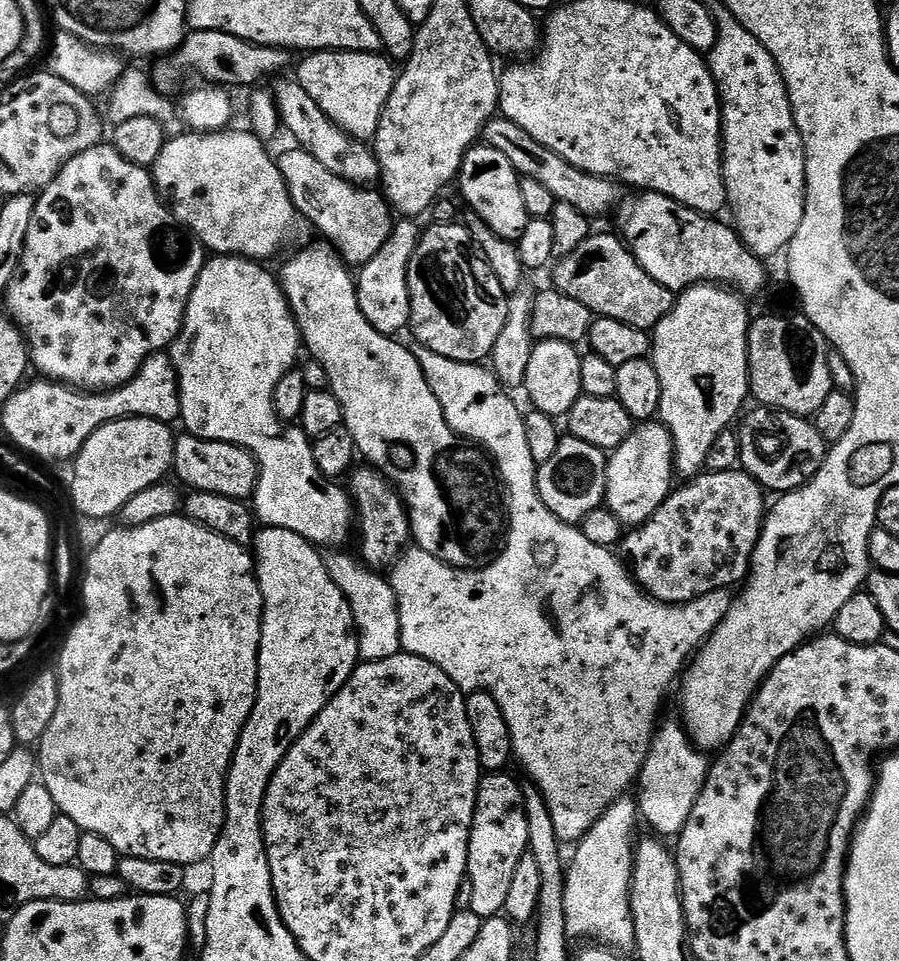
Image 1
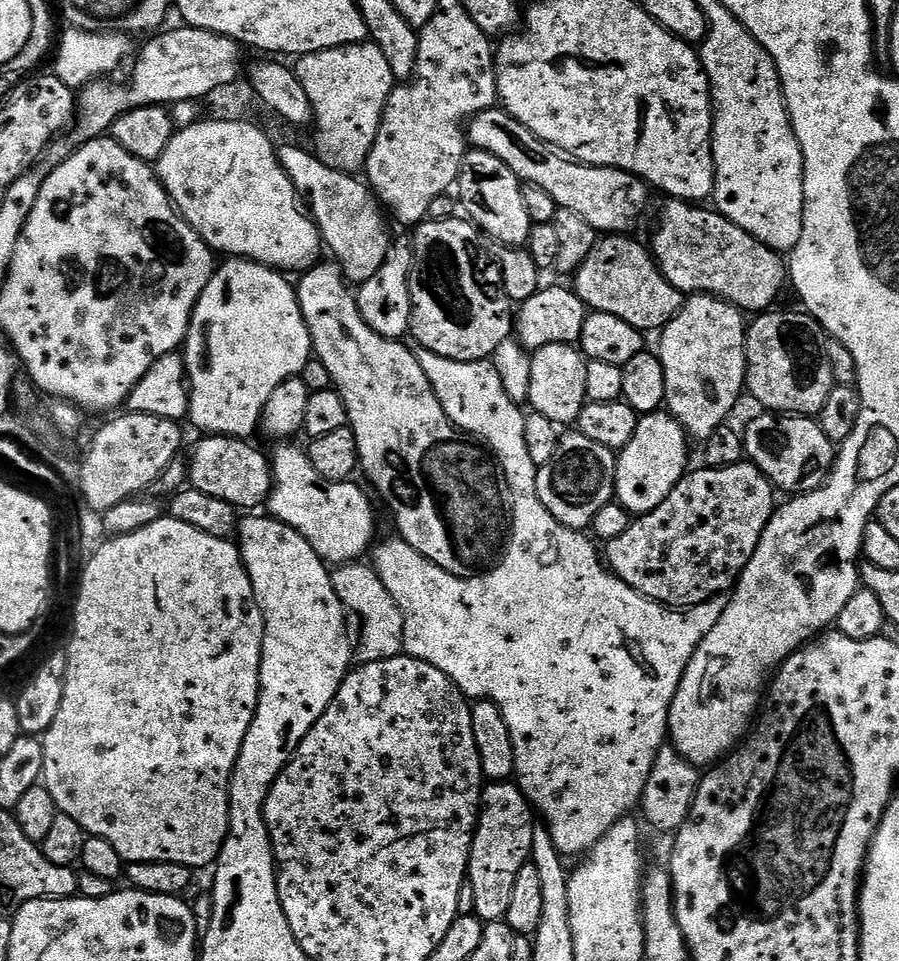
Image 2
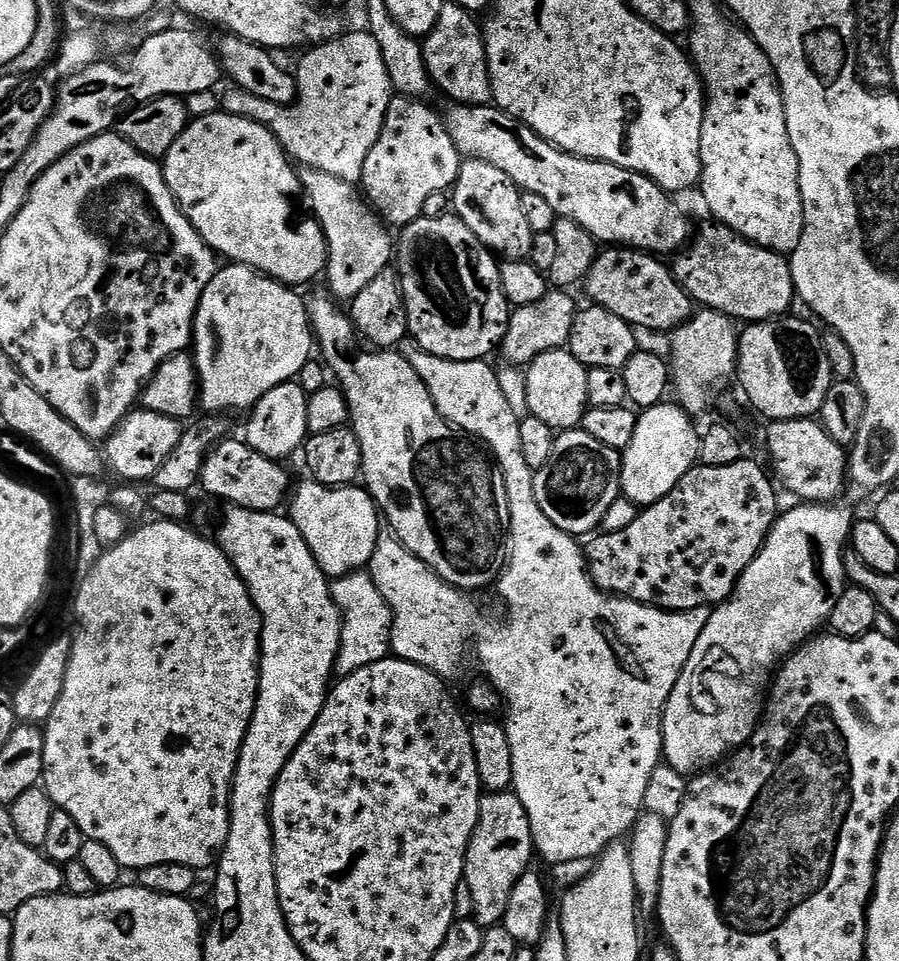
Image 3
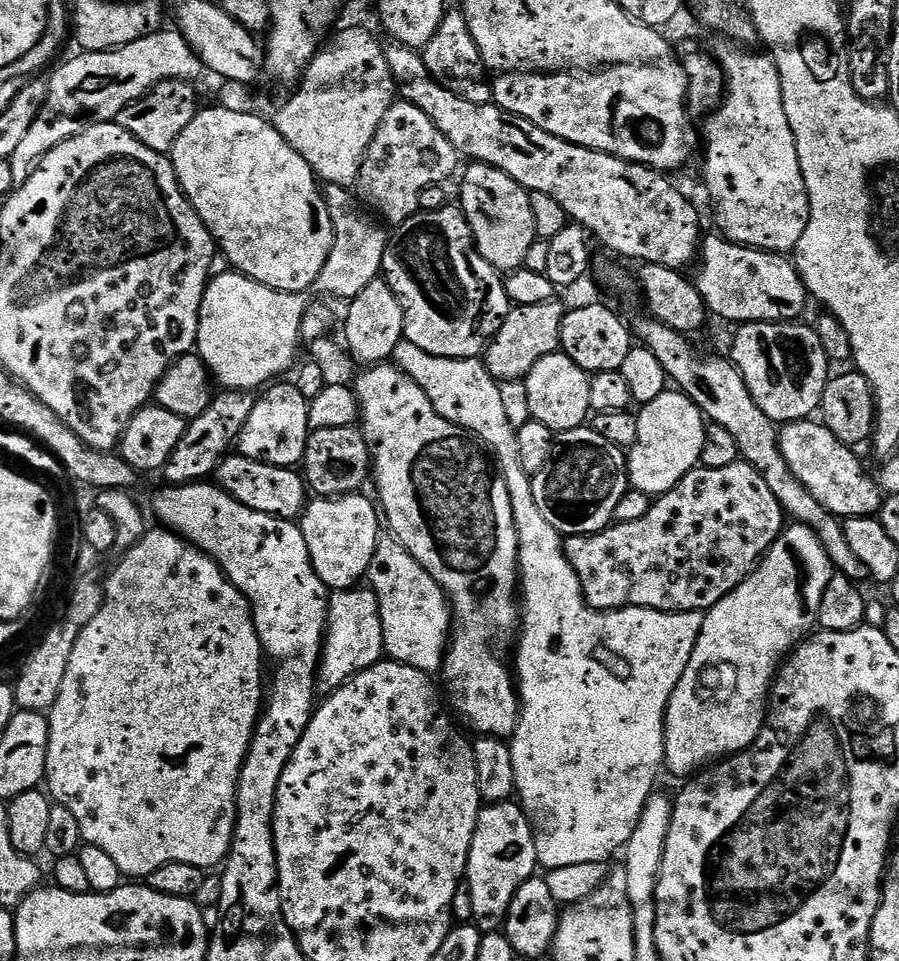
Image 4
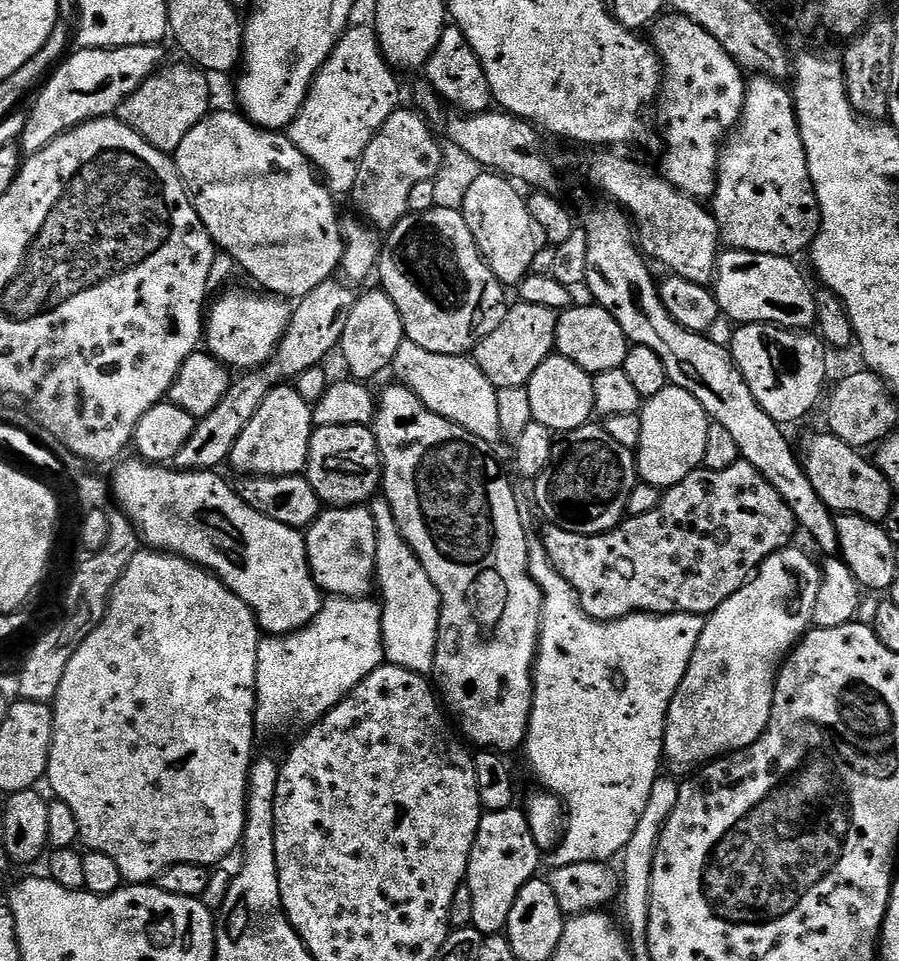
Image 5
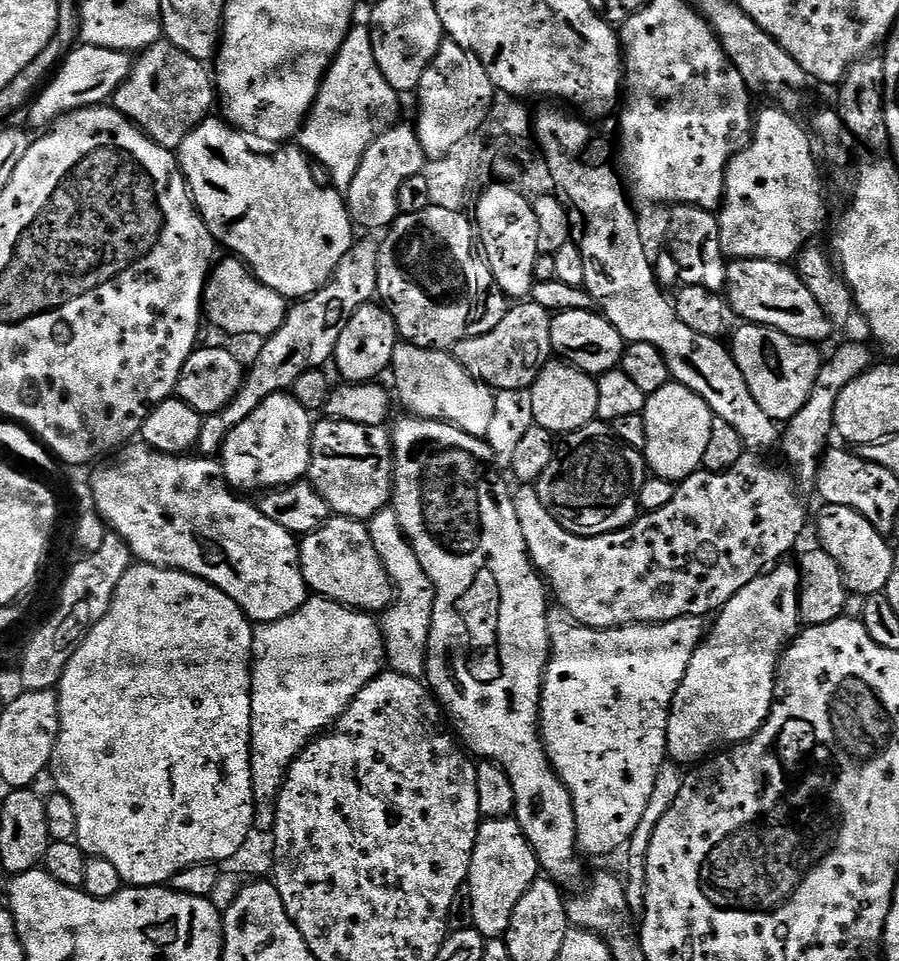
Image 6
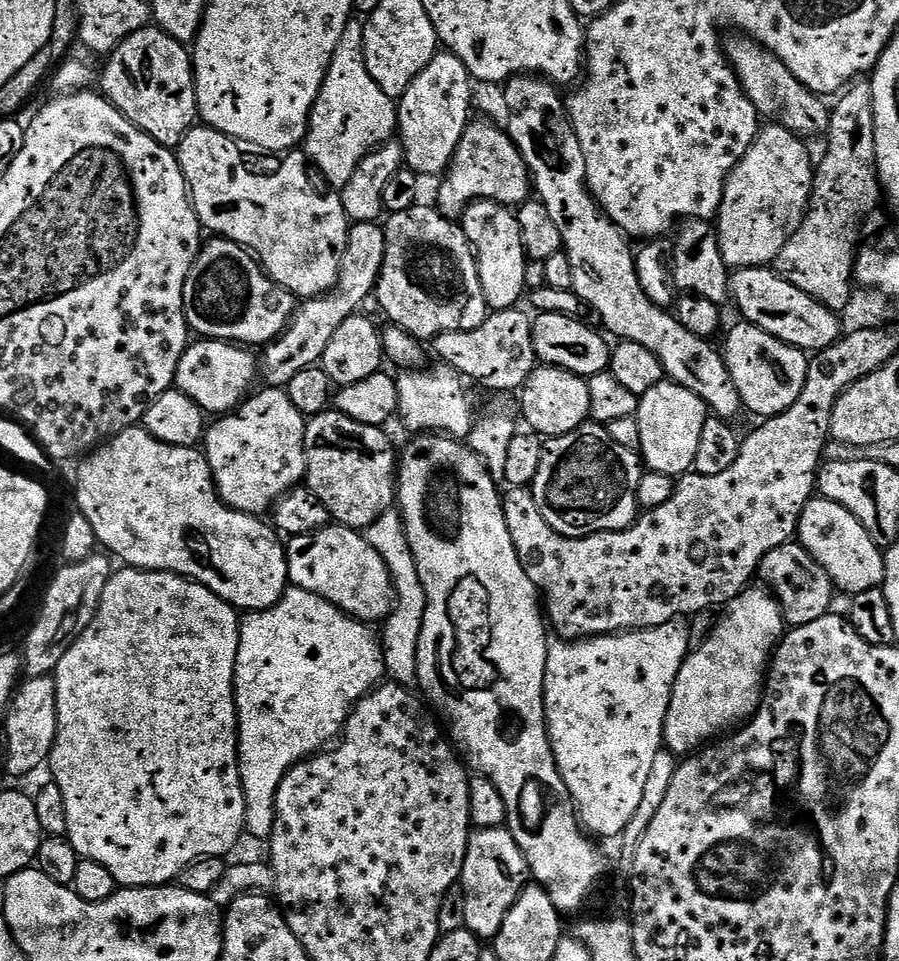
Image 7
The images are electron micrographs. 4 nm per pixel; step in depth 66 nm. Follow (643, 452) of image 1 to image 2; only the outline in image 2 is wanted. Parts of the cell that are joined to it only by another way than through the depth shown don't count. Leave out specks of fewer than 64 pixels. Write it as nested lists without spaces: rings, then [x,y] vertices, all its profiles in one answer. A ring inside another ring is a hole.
[[[667,411],[650,412],[640,416],[634,438],[619,449],[616,458],[615,499],[633,517],[654,510],[674,490],[674,486],[689,471],[688,444],[690,437]]]

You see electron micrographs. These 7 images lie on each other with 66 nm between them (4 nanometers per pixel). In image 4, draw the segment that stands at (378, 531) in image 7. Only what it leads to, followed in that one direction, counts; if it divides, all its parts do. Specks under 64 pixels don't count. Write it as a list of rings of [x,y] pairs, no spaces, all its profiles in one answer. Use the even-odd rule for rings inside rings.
[[[391,534],[381,535],[376,543],[366,580],[380,603],[387,659],[414,666],[414,670],[439,673],[450,639],[452,609],[448,595],[440,589],[438,582],[434,582],[432,575]]]

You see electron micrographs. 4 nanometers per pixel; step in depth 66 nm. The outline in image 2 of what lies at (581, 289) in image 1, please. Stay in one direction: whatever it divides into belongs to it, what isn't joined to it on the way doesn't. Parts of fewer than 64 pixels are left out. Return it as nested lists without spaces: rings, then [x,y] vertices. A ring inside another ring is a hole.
[[[624,236],[597,239],[590,254],[575,270],[574,280],[577,298],[591,311],[614,314],[614,318],[622,318],[622,322],[645,334],[655,333],[667,326],[686,299],[685,293],[670,286],[670,282],[661,274],[649,249]]]

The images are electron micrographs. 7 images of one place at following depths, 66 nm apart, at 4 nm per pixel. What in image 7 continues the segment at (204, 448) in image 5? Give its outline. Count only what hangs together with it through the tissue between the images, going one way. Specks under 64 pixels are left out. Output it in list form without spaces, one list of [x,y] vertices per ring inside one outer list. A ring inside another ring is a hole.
[[[373,222],[355,223],[349,231],[349,251],[348,263],[350,262],[350,272],[348,270],[341,273],[341,279],[338,284],[339,292],[342,296],[337,294],[325,294],[321,297],[313,297],[305,301],[301,308],[295,313],[293,320],[289,323],[288,328],[285,329],[283,335],[278,339],[272,341],[265,347],[264,358],[262,366],[266,368],[266,380],[269,387],[272,388],[286,388],[290,381],[293,380],[297,374],[302,370],[310,367],[315,367],[322,359],[328,348],[330,342],[333,341],[334,334],[338,332],[338,327],[344,324],[346,318],[355,315],[361,308],[359,308],[368,298],[375,293],[377,282],[380,280],[381,268],[384,266],[385,254],[388,250],[387,233],[385,229]]]

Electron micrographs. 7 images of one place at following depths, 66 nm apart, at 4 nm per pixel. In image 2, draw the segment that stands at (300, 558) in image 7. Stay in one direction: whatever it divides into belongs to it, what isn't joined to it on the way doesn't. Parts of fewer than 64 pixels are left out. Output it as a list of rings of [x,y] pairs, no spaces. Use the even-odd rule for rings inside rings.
[[[284,442],[277,448],[280,449],[270,456],[272,492],[266,501],[267,515],[302,534],[325,564],[339,566],[359,561],[363,557],[360,555],[373,547],[372,535],[376,532],[367,494],[353,482],[324,480],[322,474],[314,470],[303,447],[295,448],[292,442]]]

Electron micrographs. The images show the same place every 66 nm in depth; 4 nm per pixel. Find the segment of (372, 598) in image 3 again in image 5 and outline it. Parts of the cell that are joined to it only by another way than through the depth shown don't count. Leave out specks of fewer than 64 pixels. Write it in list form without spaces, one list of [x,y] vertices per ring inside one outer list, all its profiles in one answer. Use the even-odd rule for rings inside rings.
[[[333,596],[325,599],[320,605],[320,612],[314,617],[308,625],[298,632],[290,632],[287,636],[268,636],[261,639],[260,649],[258,650],[258,666],[256,667],[256,722],[261,729],[280,728],[283,724],[304,724],[311,726],[316,721],[321,720],[328,711],[338,702],[342,702],[345,696],[351,696],[352,691],[370,675],[375,668],[385,663],[384,658],[384,631],[382,630],[382,607],[375,599],[361,598],[351,600],[349,596]]]

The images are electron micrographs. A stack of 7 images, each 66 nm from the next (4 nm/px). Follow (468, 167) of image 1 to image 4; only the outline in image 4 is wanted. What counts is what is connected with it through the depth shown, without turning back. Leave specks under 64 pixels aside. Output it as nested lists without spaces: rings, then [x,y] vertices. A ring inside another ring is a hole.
[[[489,164],[467,165],[468,173],[460,184],[459,211],[464,213],[466,222],[476,240],[476,249],[501,274],[515,272],[524,267],[526,254],[530,246],[537,242],[536,227],[534,226],[534,210],[530,210],[530,193],[514,178],[502,174]]]

